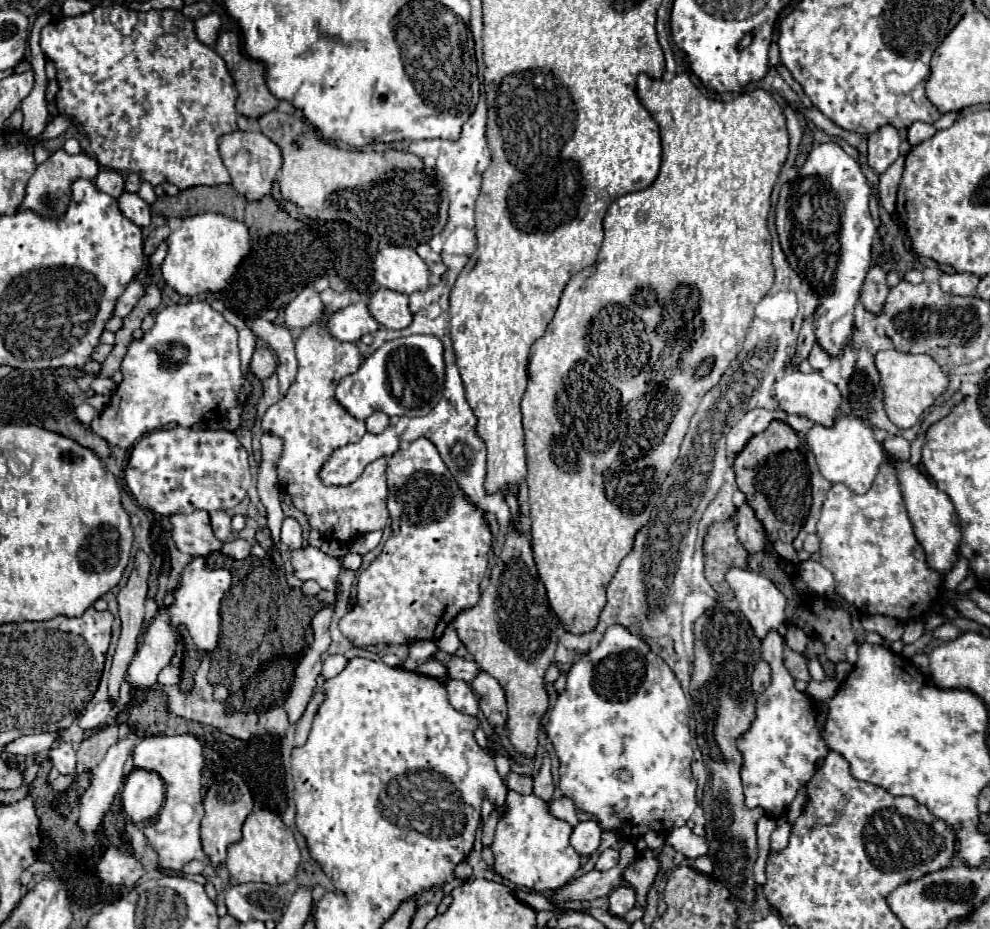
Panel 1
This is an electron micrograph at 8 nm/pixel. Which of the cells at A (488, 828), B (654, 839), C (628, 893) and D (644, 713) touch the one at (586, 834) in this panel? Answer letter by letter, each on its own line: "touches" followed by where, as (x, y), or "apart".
A: apart
B: apart
C: apart
D: touches (600, 825)

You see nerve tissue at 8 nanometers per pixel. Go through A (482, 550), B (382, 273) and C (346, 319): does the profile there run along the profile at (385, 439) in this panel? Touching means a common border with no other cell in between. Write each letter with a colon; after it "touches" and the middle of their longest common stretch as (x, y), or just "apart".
A: touches (394, 452)
B: apart
C: apart

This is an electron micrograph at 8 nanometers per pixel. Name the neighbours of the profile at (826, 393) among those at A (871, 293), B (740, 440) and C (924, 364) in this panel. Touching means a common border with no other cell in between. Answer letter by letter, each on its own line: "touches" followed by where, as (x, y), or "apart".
A: apart
B: touches (783, 410)
C: apart

